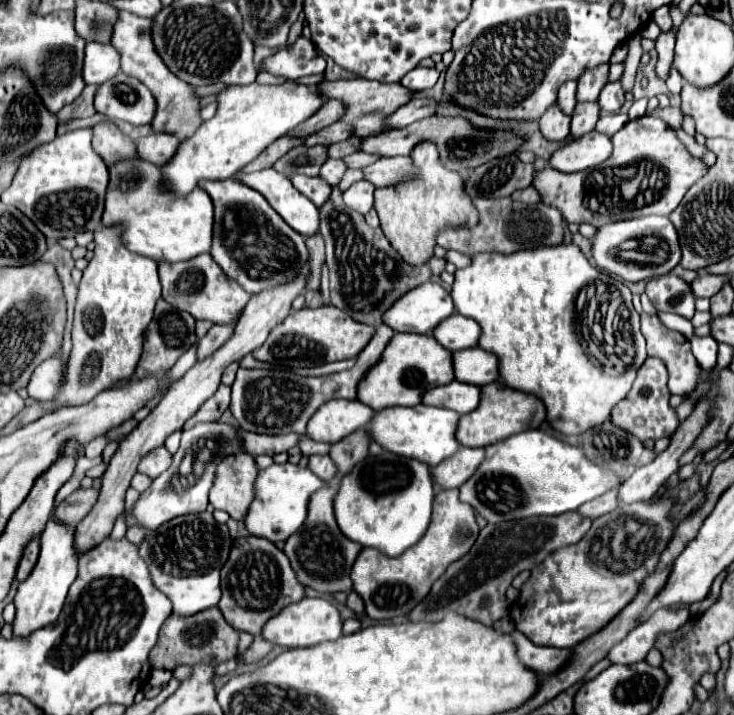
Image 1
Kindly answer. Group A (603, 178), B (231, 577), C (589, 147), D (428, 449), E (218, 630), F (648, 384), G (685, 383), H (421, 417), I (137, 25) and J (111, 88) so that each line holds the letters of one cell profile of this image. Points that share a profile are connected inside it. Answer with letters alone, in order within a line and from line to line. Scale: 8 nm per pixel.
A
B
C
D H
E
F
G
I
J

